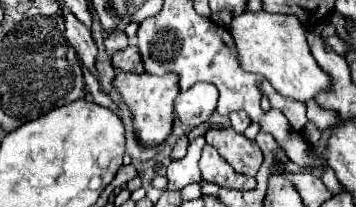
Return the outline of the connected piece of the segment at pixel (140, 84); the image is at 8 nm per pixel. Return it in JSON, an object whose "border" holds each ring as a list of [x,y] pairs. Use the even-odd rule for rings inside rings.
{"border":[[[127,47],[121,53],[115,53],[111,57],[111,63],[115,69],[121,69],[113,83],[133,113],[133,127],[139,141],[147,147],[161,145],[169,137],[173,127],[173,119],[175,119],[173,109],[175,109],[175,97],[179,95],[179,77],[175,77],[175,73],[165,73],[161,77],[143,73],[145,69],[137,47]],[[123,71],[131,71],[131,73],[123,73]]]}

